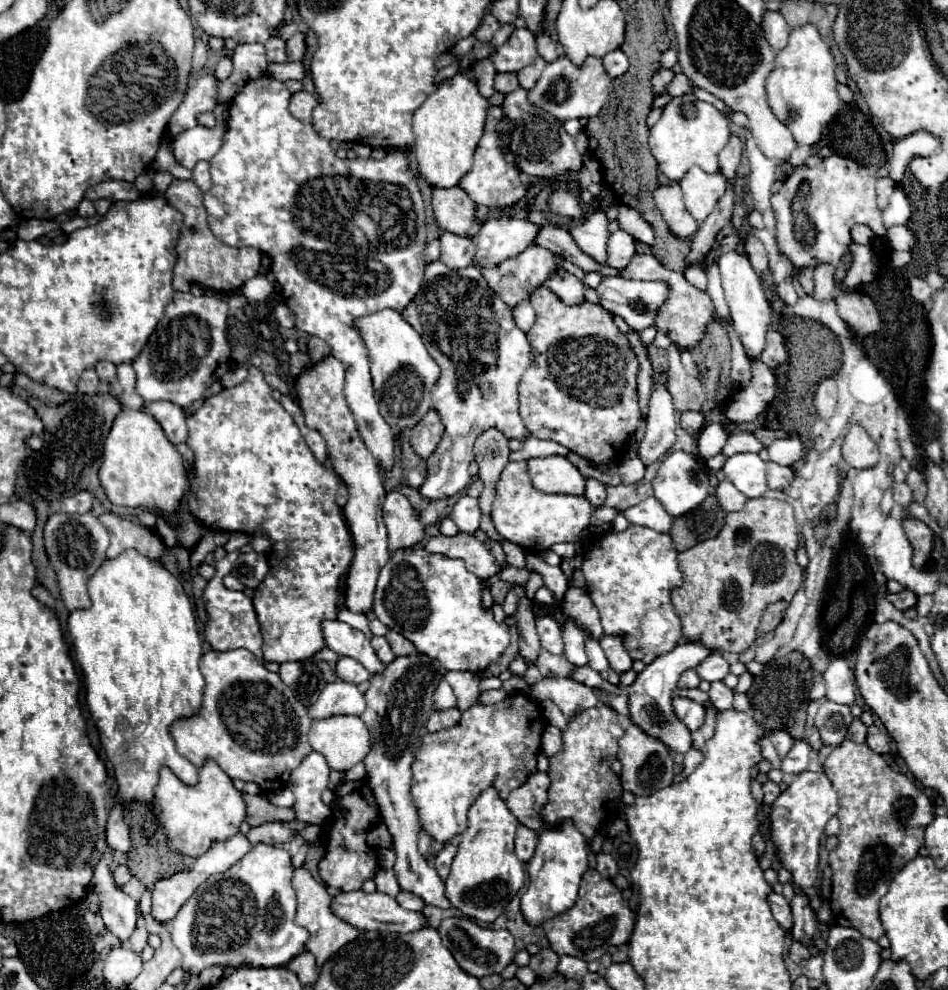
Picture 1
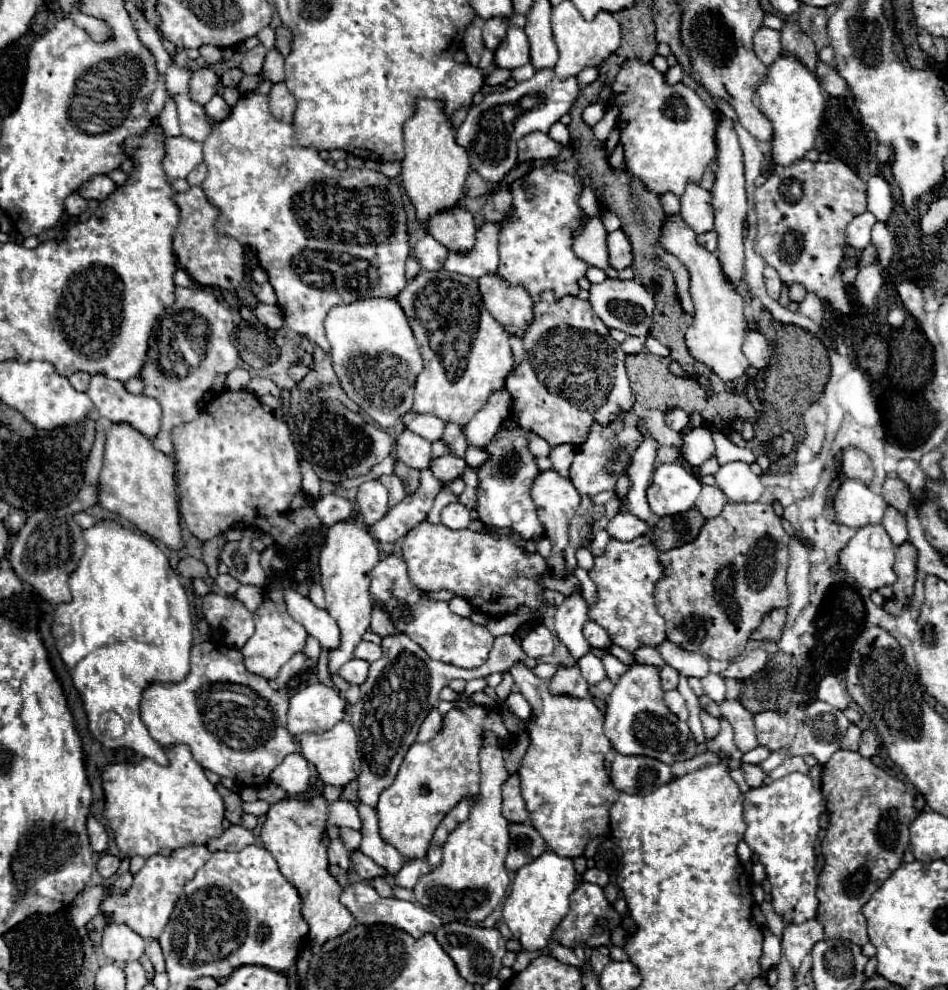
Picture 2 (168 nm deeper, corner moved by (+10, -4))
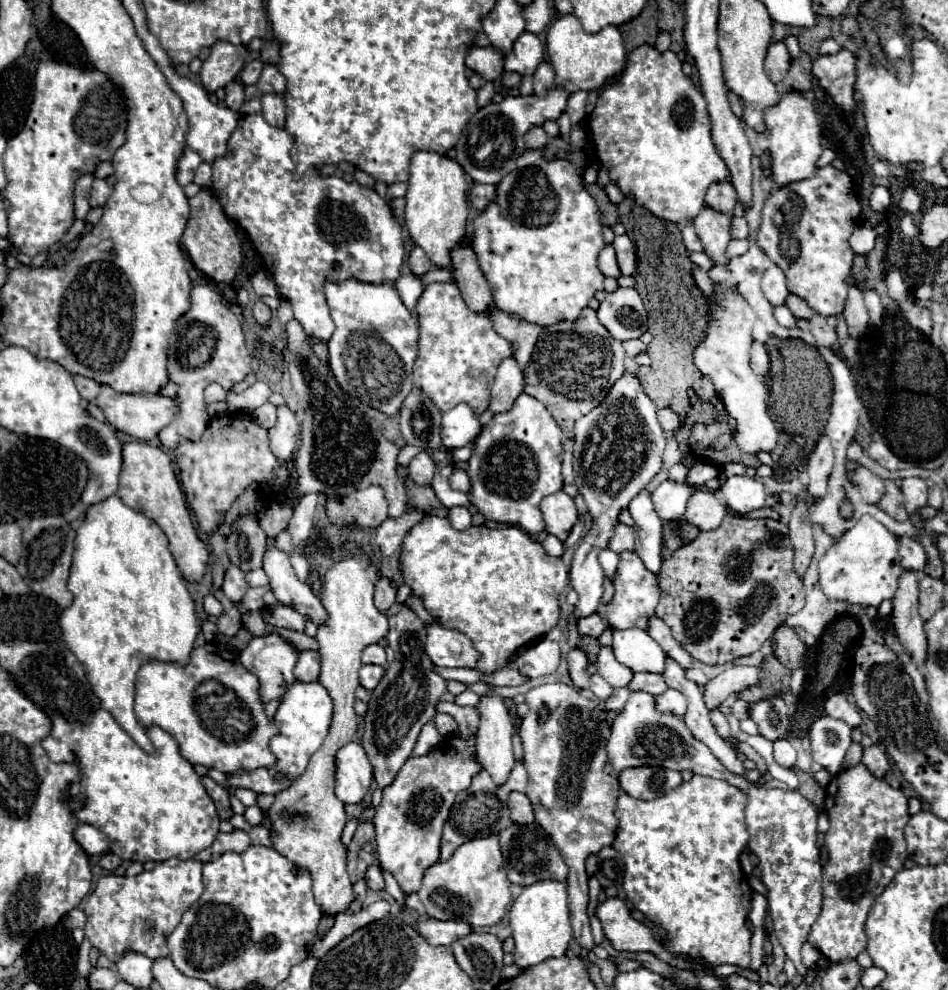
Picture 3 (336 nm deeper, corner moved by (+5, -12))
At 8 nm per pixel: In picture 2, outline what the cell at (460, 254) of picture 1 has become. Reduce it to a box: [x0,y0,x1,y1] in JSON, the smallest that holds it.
[415,235,449,271]

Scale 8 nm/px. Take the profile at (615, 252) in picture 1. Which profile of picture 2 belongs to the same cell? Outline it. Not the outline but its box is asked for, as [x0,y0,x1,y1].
[607,229,633,271]

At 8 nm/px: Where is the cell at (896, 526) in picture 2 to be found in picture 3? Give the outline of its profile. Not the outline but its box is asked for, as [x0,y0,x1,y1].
[898,537,926,571]

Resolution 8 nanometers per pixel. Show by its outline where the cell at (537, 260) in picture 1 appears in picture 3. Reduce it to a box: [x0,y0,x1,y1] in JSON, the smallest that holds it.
[490,307,542,369]

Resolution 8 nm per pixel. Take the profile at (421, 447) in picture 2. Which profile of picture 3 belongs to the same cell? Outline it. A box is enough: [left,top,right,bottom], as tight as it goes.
[408,451,436,485]

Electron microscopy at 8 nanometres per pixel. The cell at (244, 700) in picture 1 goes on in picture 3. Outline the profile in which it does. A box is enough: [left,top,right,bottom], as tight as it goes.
[134,645,280,775]

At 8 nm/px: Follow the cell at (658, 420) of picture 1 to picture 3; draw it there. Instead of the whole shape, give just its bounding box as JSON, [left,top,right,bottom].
[628,489,662,573]

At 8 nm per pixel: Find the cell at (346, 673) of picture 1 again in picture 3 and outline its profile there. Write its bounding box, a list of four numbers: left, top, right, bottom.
[360,665,384,691]

